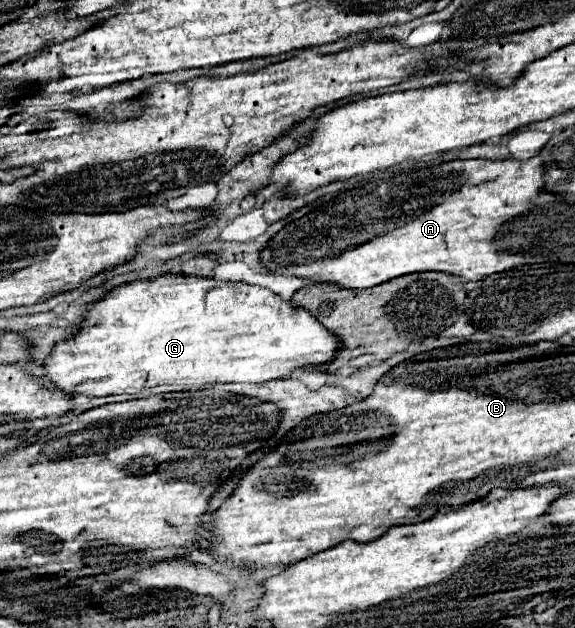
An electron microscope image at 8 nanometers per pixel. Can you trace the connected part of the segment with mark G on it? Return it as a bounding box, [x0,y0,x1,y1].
[42,274,340,396]

